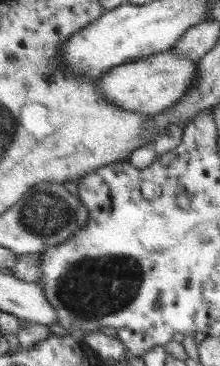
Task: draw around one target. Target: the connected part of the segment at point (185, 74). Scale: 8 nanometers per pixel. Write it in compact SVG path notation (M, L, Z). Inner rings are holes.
M169 49L111 68L101 76L98 89L102 91L105 99L122 107L125 111L153 115L174 106L186 94L186 91L192 88L197 74L197 61L183 59L175 50Z

